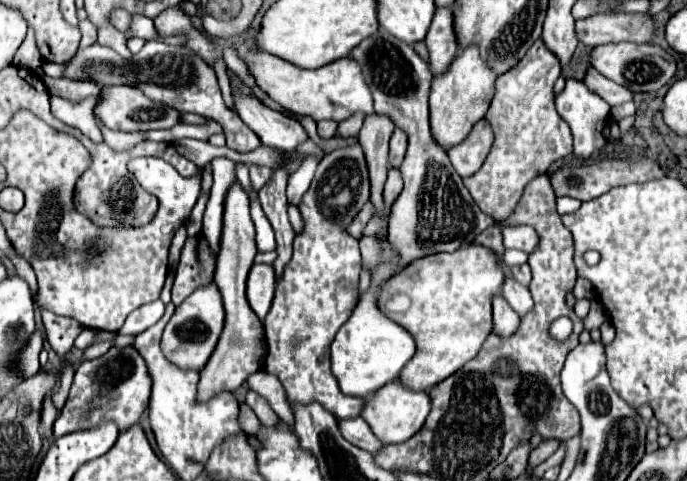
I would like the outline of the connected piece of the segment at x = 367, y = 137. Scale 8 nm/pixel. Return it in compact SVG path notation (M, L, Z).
M370 114L364 120L364 126L360 128L358 142L364 148L368 170L370 170L370 184L372 184L372 204L376 206L378 214L384 212L382 202L382 188L388 174L388 140L394 132L394 122L386 120L386 116Z

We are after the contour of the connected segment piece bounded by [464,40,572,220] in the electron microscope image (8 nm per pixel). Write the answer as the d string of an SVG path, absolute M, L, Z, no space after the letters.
M538 40L512 70L496 80L496 94L486 112L486 120L490 122L496 140L482 168L464 178L472 200L494 220L504 220L512 214L524 186L534 176L546 172L554 160L572 154L570 128L554 108L552 86L560 72L562 66L558 64L558 56Z

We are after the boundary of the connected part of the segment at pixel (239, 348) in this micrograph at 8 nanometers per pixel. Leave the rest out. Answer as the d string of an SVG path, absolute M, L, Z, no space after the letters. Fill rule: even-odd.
M236 182L226 196L224 228L222 228L216 274L214 274L214 282L222 294L226 318L224 318L224 328L218 338L218 344L216 344L210 360L206 362L206 368L200 370L198 402L206 402L206 400L214 398L214 394L218 394L218 392L234 392L252 372L256 372L260 368L260 364L266 356L262 322L252 312L252 308L246 300L246 278L254 264L254 256L256 256L256 242L254 242L254 222L250 218L248 196L242 190L240 182Z

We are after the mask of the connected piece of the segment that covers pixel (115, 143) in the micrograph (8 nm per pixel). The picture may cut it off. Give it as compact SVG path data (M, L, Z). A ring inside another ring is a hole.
M98 122L102 134L104 134L104 142L114 148L114 150L130 150L134 148L136 144L140 144L142 140L146 140L146 136L142 132L134 132L134 134L124 134L124 132L112 132L108 128L104 128L100 122Z

